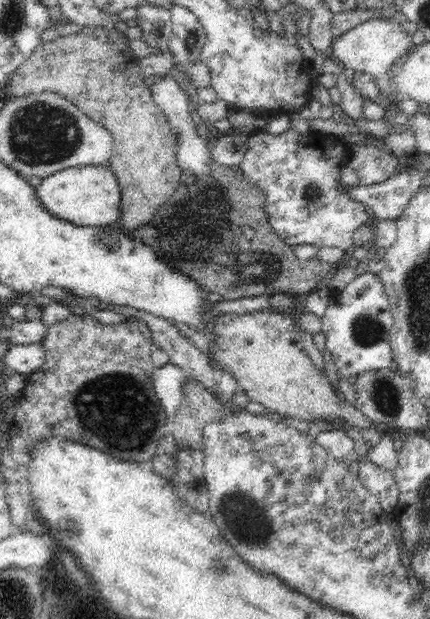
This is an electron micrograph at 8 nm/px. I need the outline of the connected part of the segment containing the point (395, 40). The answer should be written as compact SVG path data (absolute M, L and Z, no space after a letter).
M374 18L344 32L340 37L334 38L329 52L343 68L372 75L379 91L386 95L392 89L389 72L395 63L402 61L412 47L411 36L404 30L402 23Z

